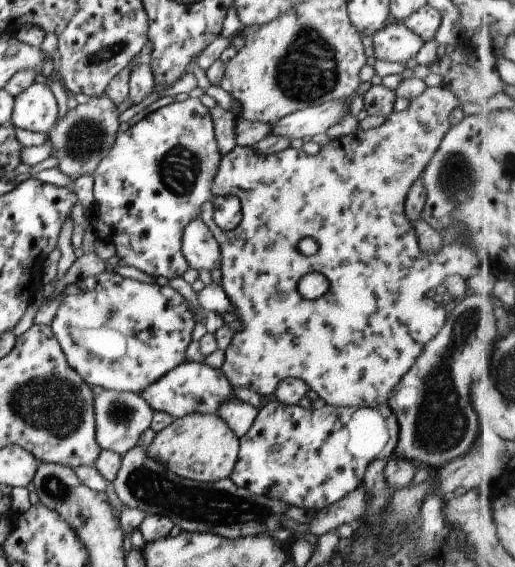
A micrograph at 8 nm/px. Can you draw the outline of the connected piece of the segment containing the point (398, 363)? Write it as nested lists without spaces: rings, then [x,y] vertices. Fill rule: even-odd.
[[[442,84],[439,87],[427,87],[419,97],[410,101],[408,109],[392,112],[382,125],[373,129],[361,129],[358,127],[356,131],[352,131],[346,137],[334,138],[330,143],[322,146],[316,155],[308,155],[303,150],[298,150],[292,146],[288,146],[278,153],[260,155],[260,153],[254,151],[253,147],[236,145],[230,153],[221,158],[218,173],[216,173],[214,183],[212,183],[212,195],[213,197],[218,197],[218,195],[236,195],[240,199],[242,207],[240,223],[233,230],[222,231],[214,221],[214,203],[212,203],[212,200],[204,203],[200,216],[220,245],[220,253],[222,255],[221,286],[224,288],[226,295],[228,295],[228,299],[235,306],[234,312],[239,316],[238,319],[244,325],[242,331],[234,332],[232,343],[228,345],[228,349],[225,349],[224,365],[221,367],[224,375],[226,375],[234,388],[246,387],[246,389],[251,389],[261,397],[266,398],[268,395],[276,393],[276,387],[278,387],[280,381],[286,378],[296,378],[306,383],[312,391],[316,391],[319,397],[322,397],[325,403],[330,406],[376,408],[382,403],[388,404],[388,397],[390,397],[392,389],[395,389],[396,385],[400,383],[400,379],[410,371],[412,364],[420,357],[424,345],[446,323],[449,308],[442,307],[433,300],[427,300],[425,298],[426,293],[432,288],[445,284],[445,280],[449,276],[462,277],[464,280],[469,281],[474,276],[494,274],[492,269],[493,262],[490,257],[484,259],[480,255],[476,255],[470,244],[461,244],[459,242],[457,229],[462,229],[462,227],[450,226],[442,230],[440,233],[442,237],[440,251],[437,254],[424,253],[419,247],[414,225],[408,223],[408,217],[404,215],[404,203],[410,187],[430,164],[433,154],[438,150],[444,135],[451,127],[449,123],[450,113],[456,107],[465,105],[463,99],[458,98],[458,95],[450,90],[446,84]],[[305,237],[312,237],[318,243],[318,252],[315,255],[307,257],[298,249],[298,243]],[[314,271],[326,276],[326,279],[329,281],[329,289],[318,299],[306,300],[300,296],[297,284],[304,275],[314,273]]]

